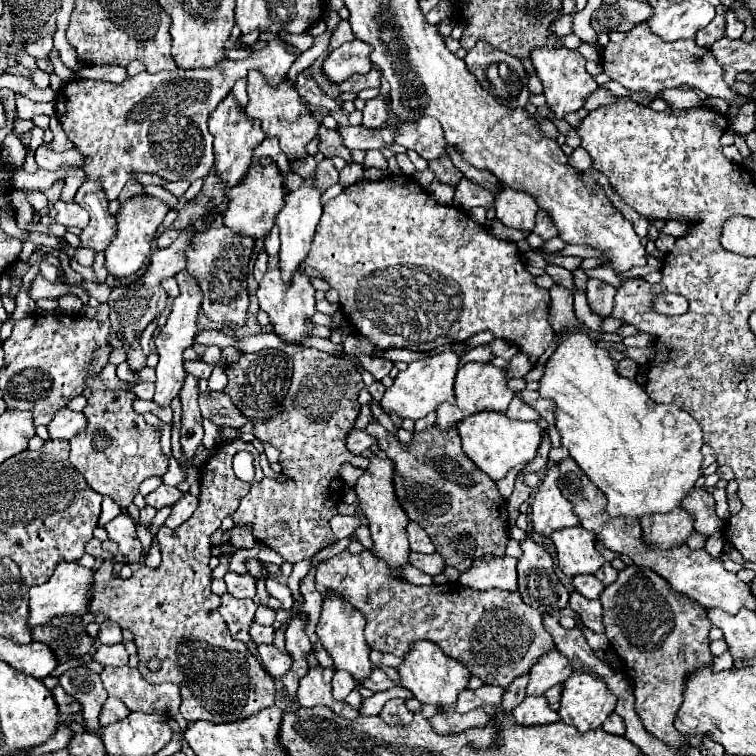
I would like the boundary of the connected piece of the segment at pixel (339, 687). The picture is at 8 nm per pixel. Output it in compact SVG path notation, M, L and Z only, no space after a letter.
M337 670L335 676L333 676L333 698L335 700L345 700L345 696L357 686L355 680L351 678L351 674L343 672L343 670Z

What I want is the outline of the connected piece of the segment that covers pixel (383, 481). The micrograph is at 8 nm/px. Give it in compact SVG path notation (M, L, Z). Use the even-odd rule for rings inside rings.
M369 458L369 468L365 470L365 474L357 480L355 492L359 498L359 506L369 522L369 530L371 530L371 538L373 538L373 554L379 556L381 560L387 562L387 566L401 576L399 568L403 564L407 564L409 558L409 540L407 540L407 524L409 518L403 512L403 508L399 506L399 500L395 498L395 488L393 488L393 462L389 458Z

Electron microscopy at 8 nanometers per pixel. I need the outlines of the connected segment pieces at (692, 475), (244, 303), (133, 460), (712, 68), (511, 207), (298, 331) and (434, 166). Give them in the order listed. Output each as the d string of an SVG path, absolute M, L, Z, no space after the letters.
M585 332L561 334L561 344L547 360L539 392L543 398L557 404L555 416L561 442L589 480L607 496L607 512L611 516L625 516L631 524L643 514L669 512L681 506L681 500L701 476L703 436L701 426L687 412L677 406L655 404L635 380L621 378L615 368L617 362L611 360L607 350L599 348Z
M217 214L205 230L195 232L195 238L191 238L187 256L187 272L199 282L203 292L203 312L213 322L235 322L243 324L247 316L249 296L247 296L247 264L251 260L255 248L253 238L243 238L243 234L233 234L233 230L227 230L223 226L223 218Z
M101 346L91 366L87 368L87 388L91 396L83 410L87 418L87 428L71 438L71 458L69 462L85 476L87 484L109 496L117 506L129 506L139 492L139 484L151 476L163 476L169 468L167 456L161 452L161 436L157 430L145 422L143 414L133 410L135 392L133 390L109 390L99 380L101 370L109 364L109 346Z
M647 22L641 26L635 26L627 36L613 44L609 42L603 48L603 72L611 78L623 84L629 90L645 90L651 96L659 94L661 90L675 88L681 84L689 84L693 88L703 90L709 96L717 96L723 100L733 100L735 92L723 82L723 70L715 62L715 56L709 48L701 48L695 44L695 40L677 40L677 42L663 42L659 40Z
M507 186L501 188L501 192L495 196L495 210L497 218L517 230L533 230L535 226L535 214L539 210L535 198L523 192L515 192Z
M269 256L269 268L259 282L257 298L261 310L269 314L277 336L289 344L297 344L301 338L309 336L309 330L313 328L309 318L315 314L315 288L311 284L311 276L307 276L303 270L297 270L291 278L291 282L283 282L279 270L279 256Z
M443 156L443 158L435 158L433 162L429 162L431 170L435 172L435 176L443 182L443 184L449 184L449 186L457 186L461 180L463 180L463 174L453 166L451 158L449 156Z

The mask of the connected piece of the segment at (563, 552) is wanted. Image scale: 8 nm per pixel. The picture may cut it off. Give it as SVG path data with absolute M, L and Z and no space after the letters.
M579 526L555 530L551 540L557 548L559 568L567 576L593 574L605 564L605 558L595 550L595 536Z

